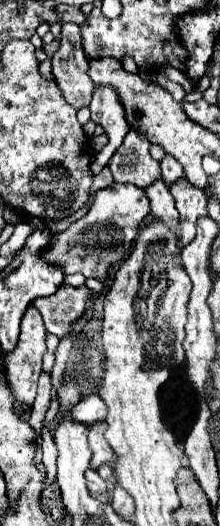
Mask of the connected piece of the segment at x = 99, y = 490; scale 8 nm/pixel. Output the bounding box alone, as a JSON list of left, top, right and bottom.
[85,468,107,496]

